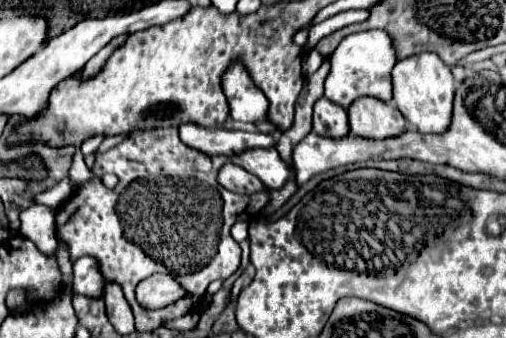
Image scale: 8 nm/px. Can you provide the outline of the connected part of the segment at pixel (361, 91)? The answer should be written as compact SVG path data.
M363 31L345 37L339 47L331 53L331 71L325 79L324 96L346 110L359 97L375 97L383 103L393 101L393 81L391 71L397 65L395 39L385 31Z

